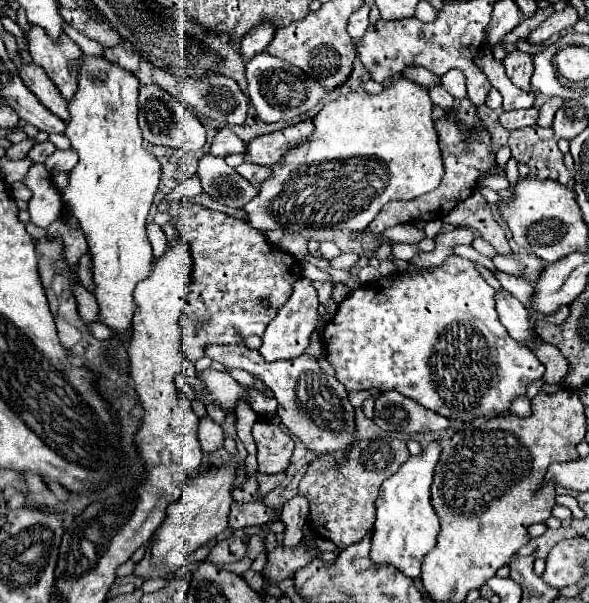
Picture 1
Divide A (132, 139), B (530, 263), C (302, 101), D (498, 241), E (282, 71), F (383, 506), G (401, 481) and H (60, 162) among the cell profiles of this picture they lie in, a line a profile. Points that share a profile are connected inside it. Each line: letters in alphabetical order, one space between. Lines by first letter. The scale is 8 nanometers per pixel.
A
B
C E
D
F G
H

